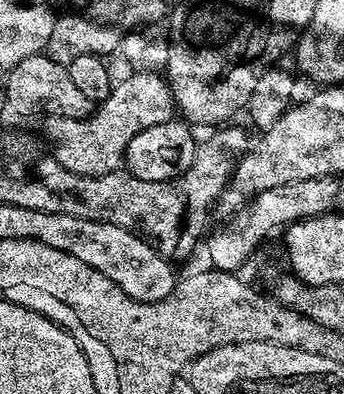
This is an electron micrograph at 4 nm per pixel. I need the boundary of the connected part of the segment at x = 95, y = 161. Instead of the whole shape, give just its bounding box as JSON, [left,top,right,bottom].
[43,71,174,176]

